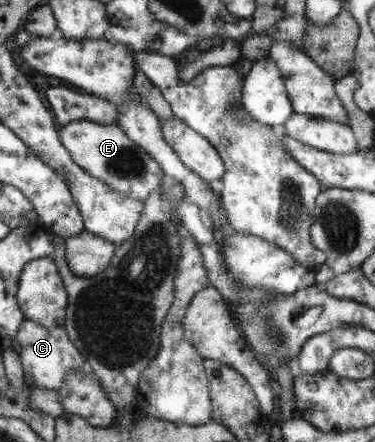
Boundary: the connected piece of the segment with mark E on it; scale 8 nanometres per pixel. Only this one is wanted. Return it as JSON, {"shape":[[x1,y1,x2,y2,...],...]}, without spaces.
{"shape":[[73,121,60,130,62,145,70,152,71,158,92,177,110,186,118,193,125,193,132,199,144,202,155,191,159,191,165,173,159,163,143,148,136,145,118,125,98,125,92,121]]}

